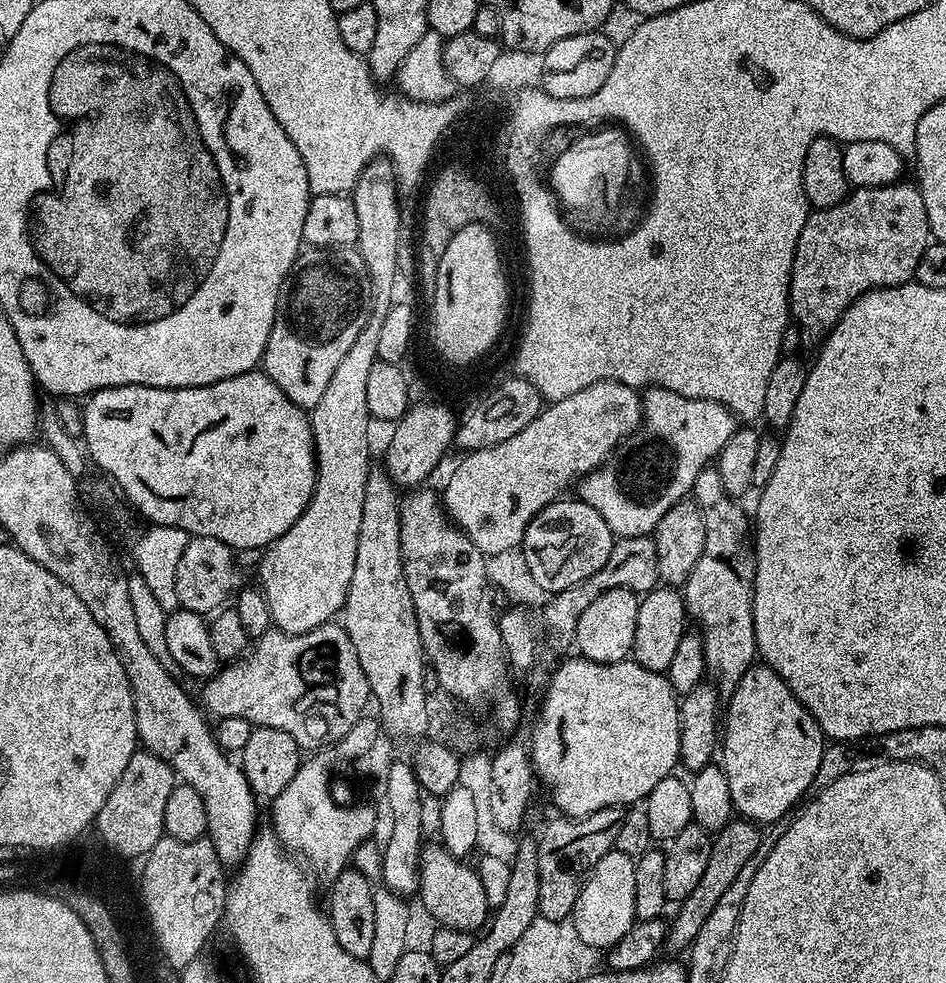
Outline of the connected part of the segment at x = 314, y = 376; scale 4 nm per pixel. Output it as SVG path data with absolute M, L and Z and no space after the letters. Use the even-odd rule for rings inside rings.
M305 247L292 263L288 276L280 288L280 297L276 307L274 326L270 330L268 345L264 351L262 371L270 377L294 402L302 409L311 410L322 398L326 386L334 374L338 362L350 350L354 338L358 338L358 330L366 326L369 305L366 303L366 288L360 285L360 279L365 279L364 259L355 247L346 248L313 248Z

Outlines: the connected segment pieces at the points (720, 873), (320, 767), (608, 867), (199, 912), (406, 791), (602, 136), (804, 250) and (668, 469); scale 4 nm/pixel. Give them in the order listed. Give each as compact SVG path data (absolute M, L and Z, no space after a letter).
M733 818L721 832L712 836L712 845L710 846L710 859L706 862L706 870L702 873L702 878L698 878L698 886L694 886L693 892L686 899L679 901L676 917L670 920L668 924L668 937L664 940L663 951L668 954L676 954L672 952L687 953L691 949L692 944L698 938L698 930L702 930L702 926L706 922L706 918L710 918L710 913L714 910L714 906L718 906L718 898L722 898L729 887L730 882L734 882L734 878L738 878L738 874L742 871L742 866L746 866L746 862L754 854L754 850L758 850L762 839L761 829L757 827L749 819Z
M365 714L361 720L354 722L354 726L350 726L350 730L346 730L344 737L337 740L327 754L309 755L312 757L309 760L307 757L301 763L290 786L286 786L286 790L282 790L282 794L278 794L276 799L271 801L271 831L289 853L295 854L309 869L312 867L316 871L315 879L320 879L324 886L331 885L332 881L338 878L338 874L349 867L358 846L371 841L375 828L375 807L372 804L353 802L339 805L331 797L334 781L332 764L339 760L357 761L359 752L369 745L370 738L376 736L376 729L380 726L382 725L375 715Z
M615 850L602 854L598 862L584 877L584 884L580 887L578 902L574 902L574 910L570 917L570 924L577 931L577 937L582 938L589 946L599 950L607 950L630 930L630 926L637 921L634 910L634 870L636 869L635 859Z
M167 834L143 859L148 864L145 896L148 897L152 919L162 932L164 947L176 952L174 961L182 964L192 959L197 949L204 952L204 938L212 940L217 935L216 927L221 927L230 887L229 877L224 877L226 865L218 858L218 850L214 850L211 840L178 842Z
M396 760L391 763L389 772L387 774L387 782L385 785L383 785L382 792L384 792L386 796L386 798L384 798L385 805L393 809L393 815L395 815L395 827L393 828L392 839L388 841L388 846L386 846L381 853L381 881L383 882L383 885L385 887L391 889L392 892L396 893L399 896L407 896L406 894L410 893L412 893L413 895L414 893L417 893L419 891L420 850L424 846L424 841L422 841L422 824L424 822L424 808L422 806L422 798L424 799L424 794L420 787L420 784L417 781L416 772L413 771L411 765L407 761L398 762L398 760Z
M623 127L601 128L604 128L601 132L592 132L574 141L553 162L550 188L567 223L579 235L601 242L622 236L631 239L631 234L654 206L650 191L650 164Z
M897 182L878 186L877 188L858 188L849 191L848 196L842 202L838 202L829 208L818 208L809 211L806 218L806 226L802 226L802 234L798 234L798 246L794 250L794 262L792 263L792 273L790 274L790 286L788 287L788 310L791 319L800 327L800 336L804 340L809 340L813 346L819 345L827 336L828 331L840 321L842 314L859 296L864 292L869 292L875 288L889 288L899 284L907 284L915 277L918 258L928 249L930 243L930 233L928 230L928 219L926 218L926 202L922 202L922 194L915 183Z
M653 386L642 396L640 426L630 440L632 460L609 458L587 476L580 477L578 498L586 502L586 506L594 506L594 510L602 514L606 526L610 526L613 537L649 535L656 531L658 522L662 522L662 514L666 514L670 506L674 506L691 493L694 478L698 478L698 474L715 461L720 455L722 446L730 442L730 434L734 434L737 427L737 416L718 402L702 398L686 398L682 394L674 394L674 390Z

